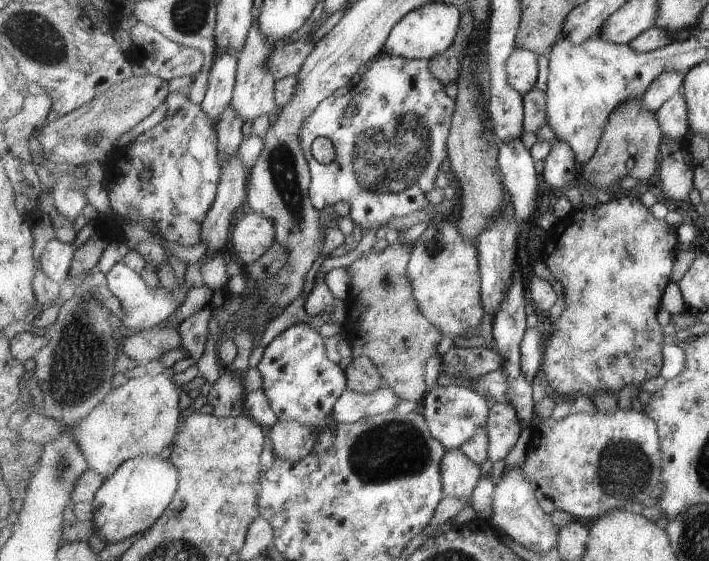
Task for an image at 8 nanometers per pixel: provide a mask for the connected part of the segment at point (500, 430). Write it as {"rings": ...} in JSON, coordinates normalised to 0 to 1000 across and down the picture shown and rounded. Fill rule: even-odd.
{"rings":[[[718,715],[694,720],[687,756],[691,781],[688,811],[693,824],[712,820],[731,790],[738,761],[729,727]]]}

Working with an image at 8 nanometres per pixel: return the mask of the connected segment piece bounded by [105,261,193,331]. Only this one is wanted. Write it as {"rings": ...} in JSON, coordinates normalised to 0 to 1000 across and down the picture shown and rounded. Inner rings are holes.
{"rings":[[[166,467],[150,490],[151,508],[155,520],[164,528],[171,542],[175,561],[169,572],[178,585],[203,590],[224,583],[227,574],[233,574],[241,560],[247,560],[250,545],[258,542],[258,535],[264,531],[264,519],[272,512],[264,512],[258,504],[255,517],[247,510],[243,520],[233,520],[227,510],[213,513],[210,506],[205,506],[205,499],[199,496],[190,481],[185,481],[182,474],[176,474],[173,467]]]}

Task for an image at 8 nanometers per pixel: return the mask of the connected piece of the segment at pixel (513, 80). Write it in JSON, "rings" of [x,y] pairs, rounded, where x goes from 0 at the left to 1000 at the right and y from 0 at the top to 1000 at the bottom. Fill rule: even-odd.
{"rings":[[[729,87],[717,107],[719,148],[738,169],[755,160],[760,132],[759,98],[746,87]]]}

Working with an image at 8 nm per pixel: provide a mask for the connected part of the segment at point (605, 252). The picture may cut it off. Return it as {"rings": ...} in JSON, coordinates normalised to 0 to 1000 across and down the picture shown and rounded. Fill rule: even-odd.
{"rings":[[[893,351],[860,355],[856,362],[842,362],[838,369],[811,374],[805,383],[787,390],[777,410],[769,414],[764,428],[763,463],[776,481],[780,496],[794,510],[797,531],[797,551],[791,561],[777,576],[772,606],[774,606],[767,627],[764,661],[770,674],[774,695],[784,713],[810,715],[814,706],[836,706],[841,695],[865,701],[870,706],[882,688],[887,684],[901,688],[918,674],[931,670],[937,651],[938,594],[941,585],[927,574],[929,547],[934,545],[934,531],[941,510],[948,501],[952,462],[958,447],[958,428],[955,428],[955,403],[946,403],[935,392],[929,392],[915,378],[913,367],[904,364],[904,357]]]}

